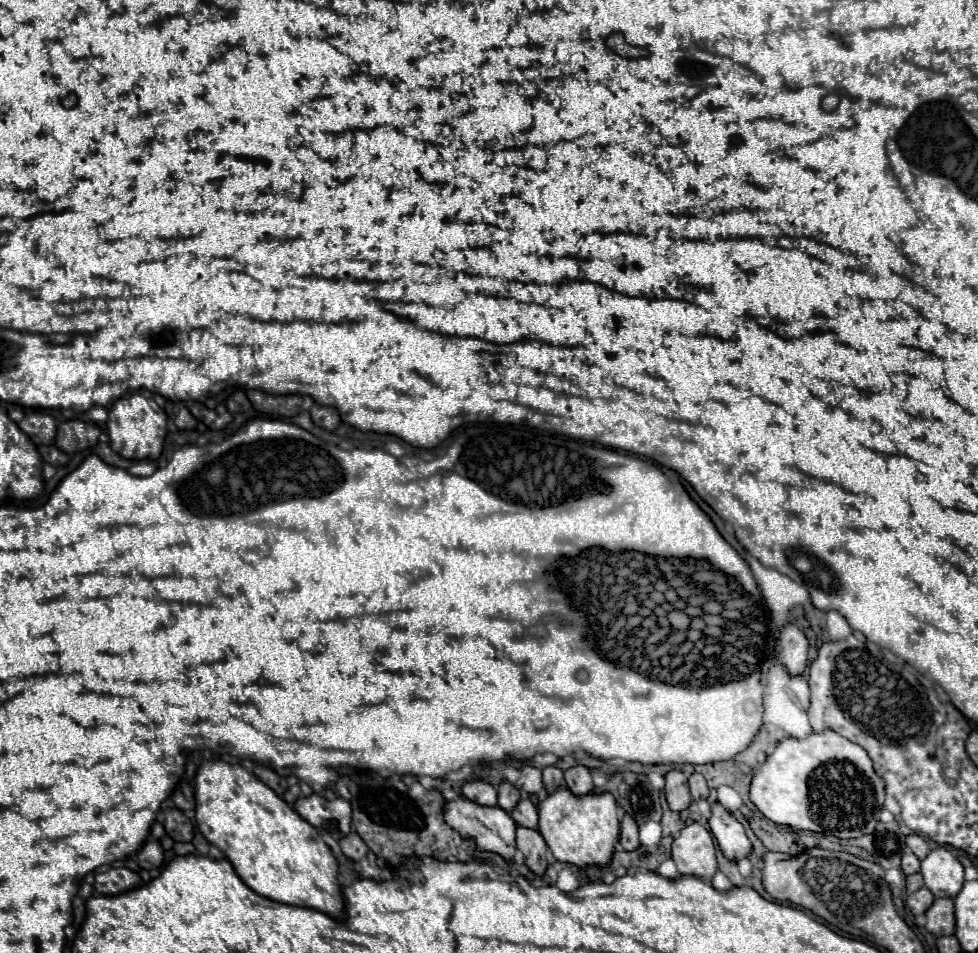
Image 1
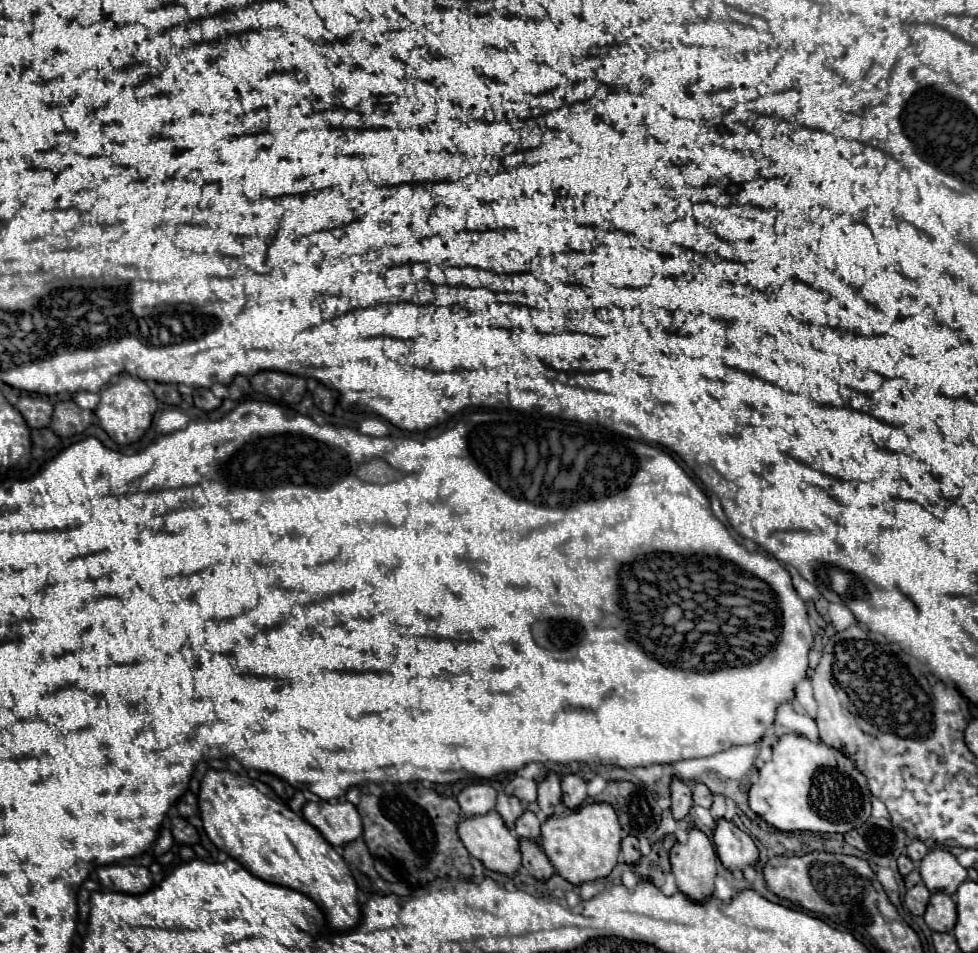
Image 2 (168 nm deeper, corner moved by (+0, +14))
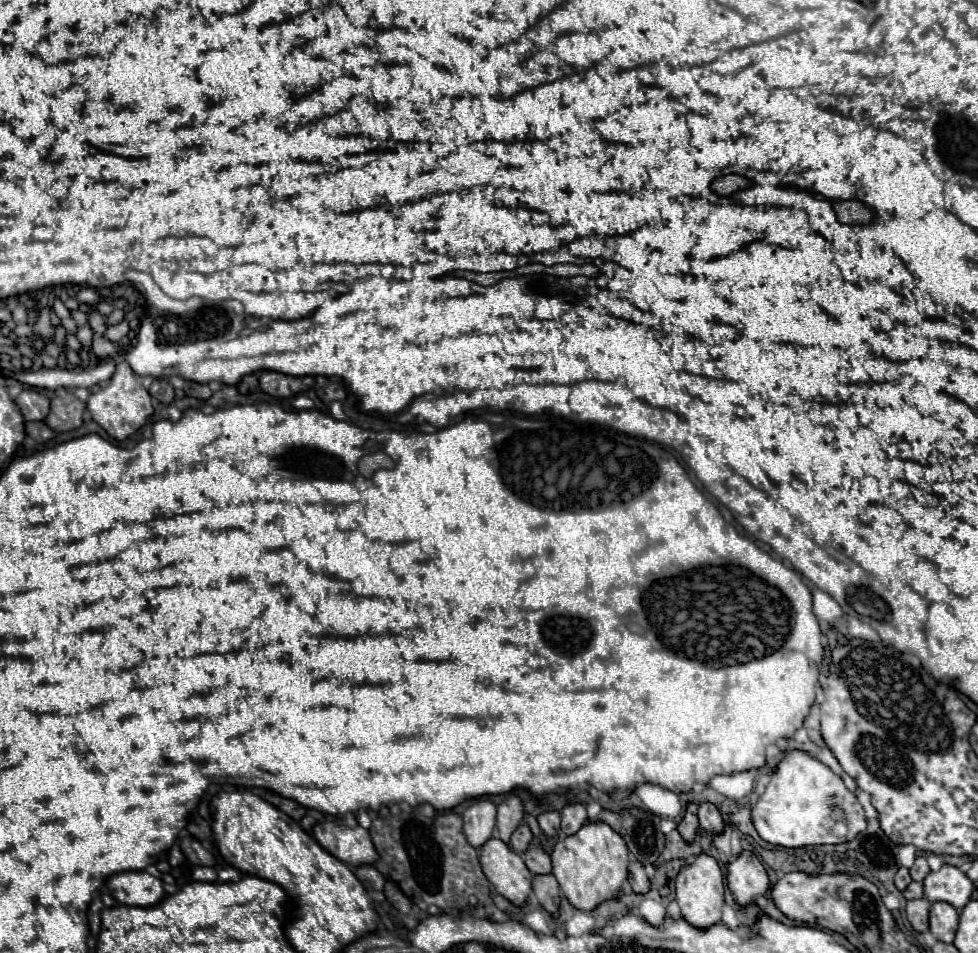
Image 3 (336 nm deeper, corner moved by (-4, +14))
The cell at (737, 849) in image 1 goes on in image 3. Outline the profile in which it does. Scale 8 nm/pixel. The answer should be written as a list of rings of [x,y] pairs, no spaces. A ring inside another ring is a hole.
[[[740,852],[732,862],[728,862],[728,888],[740,904],[754,902],[758,894],[768,890],[768,884],[766,868],[754,852]]]

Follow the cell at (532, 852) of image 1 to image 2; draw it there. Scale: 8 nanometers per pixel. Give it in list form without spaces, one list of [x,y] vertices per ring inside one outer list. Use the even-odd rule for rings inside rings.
[[[530,840],[520,842],[520,850],[522,850],[522,866],[528,870],[530,876],[534,876],[536,880],[548,880],[554,874],[554,866],[550,864],[550,860],[536,842]]]

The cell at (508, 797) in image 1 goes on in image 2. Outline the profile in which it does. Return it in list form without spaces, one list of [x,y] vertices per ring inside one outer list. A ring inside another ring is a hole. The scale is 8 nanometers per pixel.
[[[498,792],[498,804],[496,804],[496,812],[500,814],[500,818],[504,820],[506,828],[514,830],[516,820],[524,814],[526,804],[518,802],[518,798],[506,798],[504,792]]]

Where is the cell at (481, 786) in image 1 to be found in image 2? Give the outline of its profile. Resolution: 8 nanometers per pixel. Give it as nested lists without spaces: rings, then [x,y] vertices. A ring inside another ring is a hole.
[[[474,782],[458,794],[458,804],[466,818],[488,814],[496,806],[496,790],[486,782]]]

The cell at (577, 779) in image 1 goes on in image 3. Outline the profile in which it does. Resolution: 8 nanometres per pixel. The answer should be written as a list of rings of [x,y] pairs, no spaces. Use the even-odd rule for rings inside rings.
[[[572,802],[560,810],[562,816],[562,834],[574,834],[586,822],[586,804]]]

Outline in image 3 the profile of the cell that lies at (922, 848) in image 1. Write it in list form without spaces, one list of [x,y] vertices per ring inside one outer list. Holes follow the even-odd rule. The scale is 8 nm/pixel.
[[[918,856],[916,862],[914,862],[914,866],[910,868],[910,876],[912,876],[912,880],[922,882],[922,880],[926,878],[928,872],[930,872],[930,870],[928,870],[928,862],[926,862],[926,858],[924,858],[924,856]]]

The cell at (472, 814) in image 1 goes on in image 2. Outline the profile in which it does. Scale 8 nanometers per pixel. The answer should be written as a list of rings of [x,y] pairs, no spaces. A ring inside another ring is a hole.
[[[496,810],[488,812],[486,816],[474,816],[474,818],[464,818],[458,826],[458,834],[466,846],[466,850],[470,852],[470,856],[474,856],[476,860],[482,862],[482,866],[486,870],[504,874],[506,878],[514,878],[520,862],[522,862],[522,854],[520,854],[520,846],[518,840],[514,838],[514,832],[506,830],[506,824],[502,822],[500,814]]]

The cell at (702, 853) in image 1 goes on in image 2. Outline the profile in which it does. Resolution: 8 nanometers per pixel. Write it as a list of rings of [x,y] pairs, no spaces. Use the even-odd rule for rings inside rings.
[[[692,828],[686,844],[674,844],[670,864],[676,886],[688,900],[702,904],[714,894],[716,852],[704,832]]]

